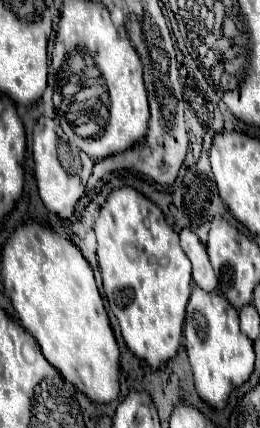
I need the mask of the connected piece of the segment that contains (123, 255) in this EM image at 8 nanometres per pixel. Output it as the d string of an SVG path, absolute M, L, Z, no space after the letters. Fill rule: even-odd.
M132 186L116 188L94 224L98 264L110 310L118 318L128 350L158 368L176 356L182 340L192 266L178 244L178 234L166 224L160 208Z

